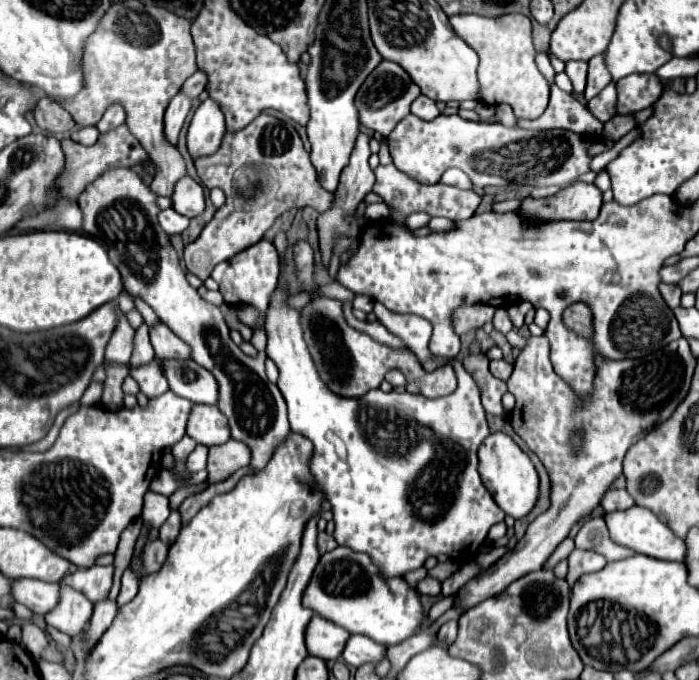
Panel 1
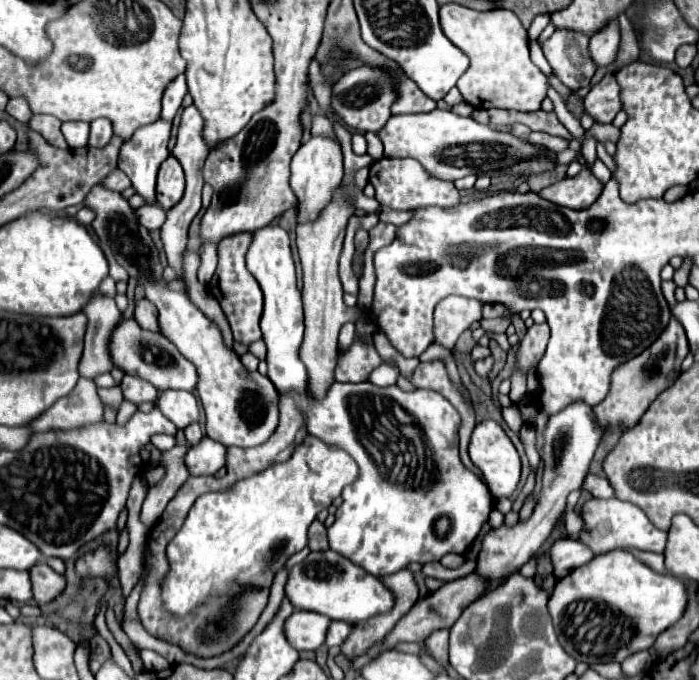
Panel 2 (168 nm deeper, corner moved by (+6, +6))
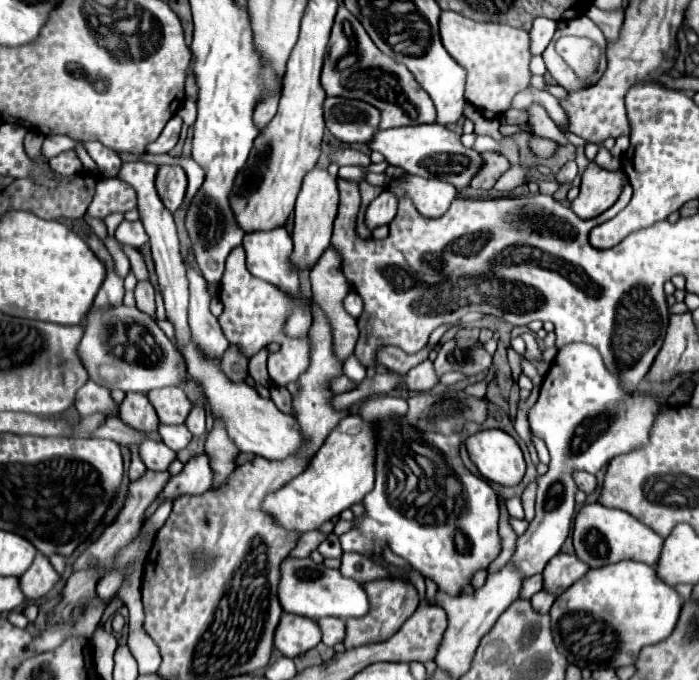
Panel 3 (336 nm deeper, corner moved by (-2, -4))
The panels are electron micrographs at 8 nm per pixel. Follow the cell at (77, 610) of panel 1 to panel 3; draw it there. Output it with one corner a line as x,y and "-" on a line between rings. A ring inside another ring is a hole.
37,554
33,568
29,568
29,572
25,572
25,576
21,576
19,580
21,588
25,588
25,596
29,600
39,600
53,590
53,586
59,582
59,574
53,570
51,562
45,556

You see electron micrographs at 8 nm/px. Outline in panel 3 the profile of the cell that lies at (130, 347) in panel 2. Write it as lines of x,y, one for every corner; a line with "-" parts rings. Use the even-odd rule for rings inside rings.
121,304
121,308
109,308
109,312
97,312
95,308
85,318
85,336
79,344
79,356
89,372
89,378
97,384
123,392
151,392
155,388
185,386
189,382
183,356
163,330
149,320
137,308

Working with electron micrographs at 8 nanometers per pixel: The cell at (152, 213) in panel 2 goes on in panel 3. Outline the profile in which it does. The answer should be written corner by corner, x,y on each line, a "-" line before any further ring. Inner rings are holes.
137,220
137,222
121,222
119,228
115,230
115,238
121,242
121,244
129,244
133,248
141,248
143,244
149,242
149,236
145,234
145,228
143,224

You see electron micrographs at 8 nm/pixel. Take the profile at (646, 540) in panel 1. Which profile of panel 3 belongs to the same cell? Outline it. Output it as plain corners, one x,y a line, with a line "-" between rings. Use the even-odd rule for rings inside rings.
599,502
585,504
575,518
575,528
573,528
575,554
581,560
585,560
591,568
601,568
621,560
639,560
649,566
655,566
661,556
663,542
665,540
655,530
633,518
629,512
605,508

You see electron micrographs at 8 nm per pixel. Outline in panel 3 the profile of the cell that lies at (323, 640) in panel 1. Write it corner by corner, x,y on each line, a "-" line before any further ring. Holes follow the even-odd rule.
283,614
275,632
275,646
283,656
295,658
313,650
321,642
321,628
315,620

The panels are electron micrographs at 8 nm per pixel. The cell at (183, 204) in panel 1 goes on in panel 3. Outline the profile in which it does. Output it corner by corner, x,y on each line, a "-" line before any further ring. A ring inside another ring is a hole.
161,166
161,172
157,172
157,192
161,196
161,202
169,212
175,212
187,190
187,176
181,166

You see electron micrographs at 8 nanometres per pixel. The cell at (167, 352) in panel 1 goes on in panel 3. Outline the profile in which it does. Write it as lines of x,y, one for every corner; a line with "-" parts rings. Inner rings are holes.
137,282
135,300
137,308
155,320
155,290
149,282

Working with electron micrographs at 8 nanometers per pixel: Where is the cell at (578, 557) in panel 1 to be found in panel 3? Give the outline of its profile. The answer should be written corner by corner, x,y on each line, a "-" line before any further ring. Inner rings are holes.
559,552
543,570
543,588
553,594
565,592
571,584
581,580
589,572
589,564
579,560
575,554
563,554

